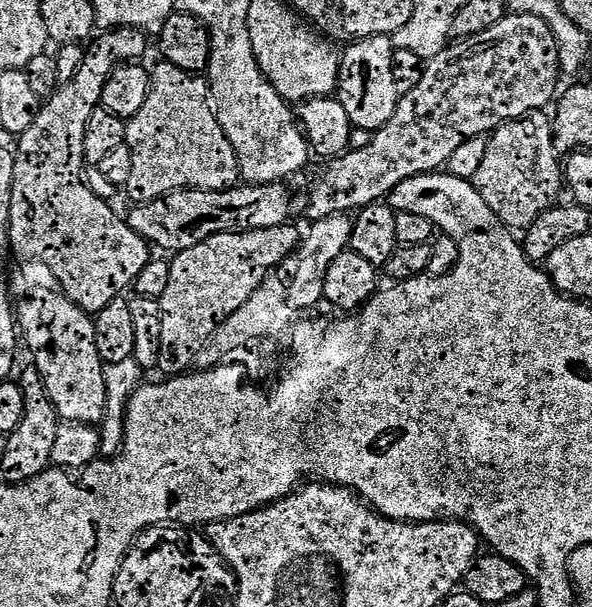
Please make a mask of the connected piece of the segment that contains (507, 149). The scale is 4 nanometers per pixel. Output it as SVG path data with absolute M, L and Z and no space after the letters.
M536 111L518 121L509 121L495 130L488 137L486 159L482 159L482 167L478 167L478 171L470 178L490 211L496 213L500 224L513 231L527 231L546 210L561 200L560 188L563 190L566 185L562 157L556 153L555 139L552 137L553 122L544 116L543 112Z

